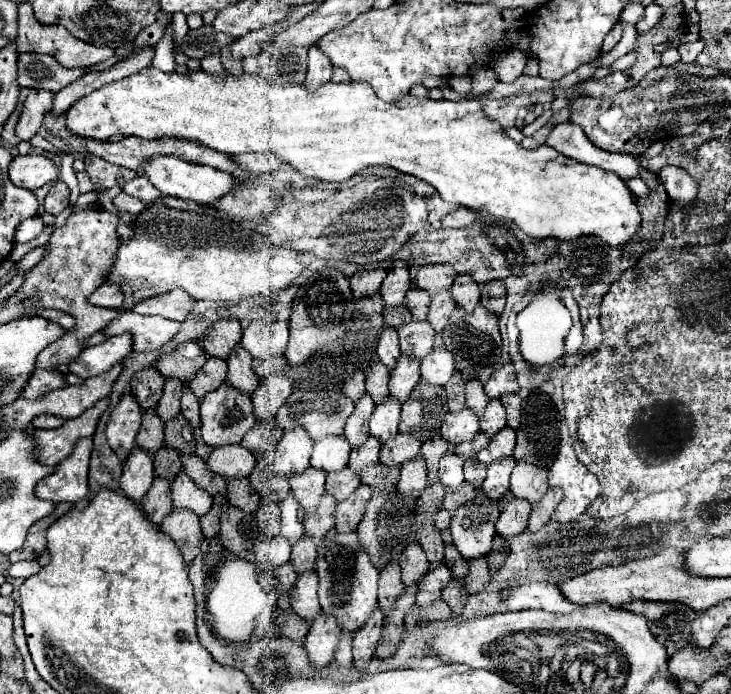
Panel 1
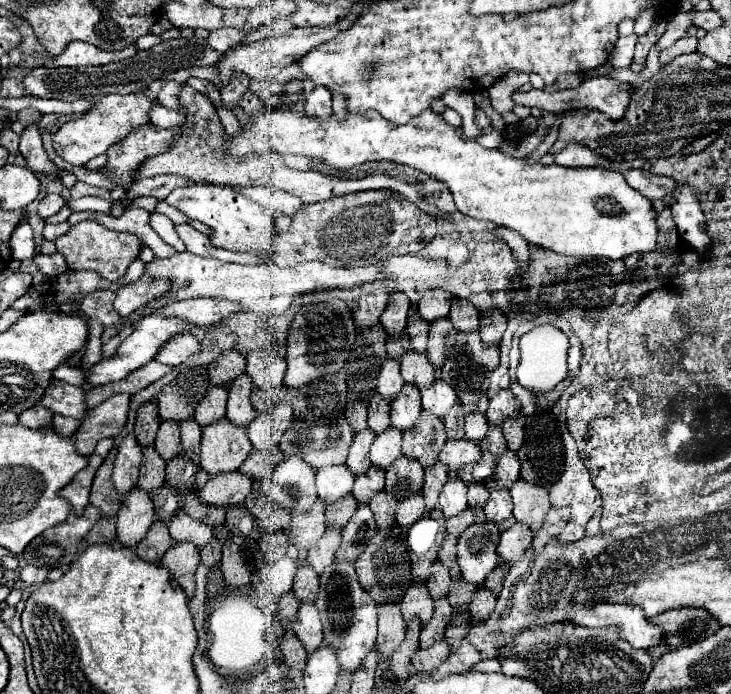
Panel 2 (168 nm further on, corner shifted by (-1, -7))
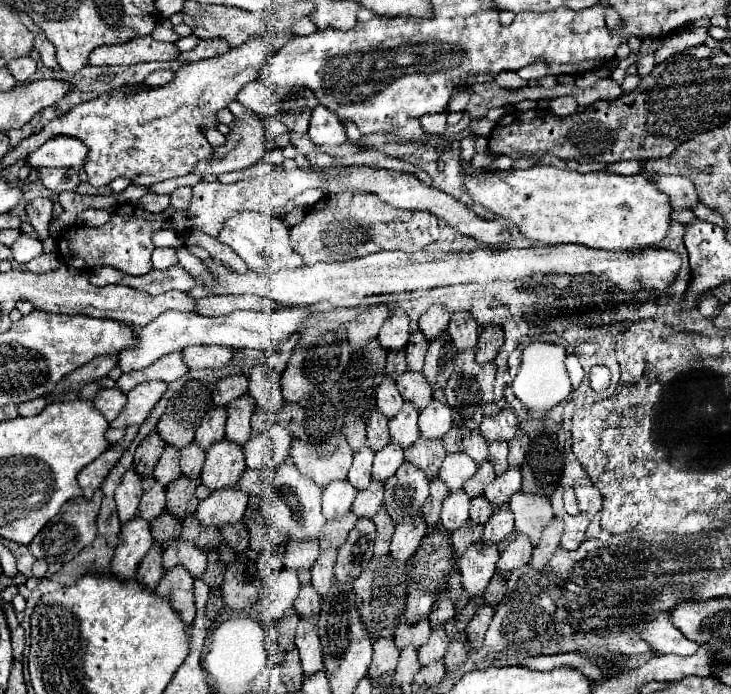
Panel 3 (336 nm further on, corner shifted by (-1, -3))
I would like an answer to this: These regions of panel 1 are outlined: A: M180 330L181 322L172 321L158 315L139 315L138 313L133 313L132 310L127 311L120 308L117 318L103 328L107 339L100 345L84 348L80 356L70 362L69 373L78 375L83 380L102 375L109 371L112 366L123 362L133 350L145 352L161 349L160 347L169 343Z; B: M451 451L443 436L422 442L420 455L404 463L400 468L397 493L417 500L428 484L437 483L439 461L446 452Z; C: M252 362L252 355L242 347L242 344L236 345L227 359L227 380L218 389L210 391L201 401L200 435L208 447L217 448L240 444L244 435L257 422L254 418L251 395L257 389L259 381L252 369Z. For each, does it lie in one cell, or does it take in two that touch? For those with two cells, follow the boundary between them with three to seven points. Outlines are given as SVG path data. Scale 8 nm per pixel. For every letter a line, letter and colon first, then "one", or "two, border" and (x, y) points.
A: two, border (107, 338), (126, 331), (132, 336), (133, 349)
B: two, border (419, 455), (424, 461), (426, 477), (429, 483)
C: two, border (225, 383), (227, 382), (250, 396)

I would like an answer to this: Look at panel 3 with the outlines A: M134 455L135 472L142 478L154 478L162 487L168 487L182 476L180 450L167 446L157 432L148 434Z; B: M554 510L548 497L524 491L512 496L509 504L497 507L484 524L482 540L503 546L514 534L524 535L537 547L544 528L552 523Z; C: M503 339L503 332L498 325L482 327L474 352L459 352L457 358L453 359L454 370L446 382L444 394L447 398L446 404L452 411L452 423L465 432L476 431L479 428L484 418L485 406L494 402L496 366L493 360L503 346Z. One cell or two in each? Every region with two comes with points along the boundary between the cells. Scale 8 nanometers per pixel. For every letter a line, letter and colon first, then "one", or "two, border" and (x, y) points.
A: two, border (166, 445), (154, 467), (152, 476)
B: two, border (508, 504), (513, 517), (513, 530), (515, 533)
C: two, border (474, 351), (474, 357), (479, 363), (492, 363)

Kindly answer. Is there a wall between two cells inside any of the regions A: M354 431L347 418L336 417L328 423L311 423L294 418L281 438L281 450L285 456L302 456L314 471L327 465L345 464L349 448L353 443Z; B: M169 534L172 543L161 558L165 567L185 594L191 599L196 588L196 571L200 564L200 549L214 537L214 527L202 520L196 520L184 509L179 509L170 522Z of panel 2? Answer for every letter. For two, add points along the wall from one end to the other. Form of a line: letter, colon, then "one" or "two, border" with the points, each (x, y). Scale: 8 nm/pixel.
A: one
B: two, border (172, 543), (188, 540), (199, 549)

